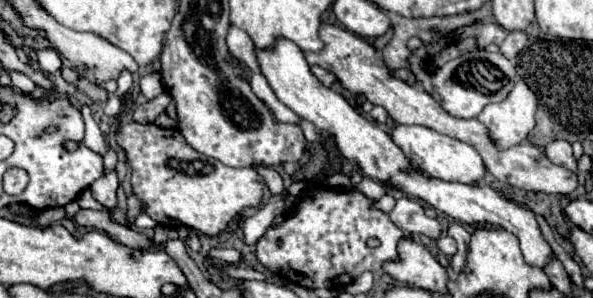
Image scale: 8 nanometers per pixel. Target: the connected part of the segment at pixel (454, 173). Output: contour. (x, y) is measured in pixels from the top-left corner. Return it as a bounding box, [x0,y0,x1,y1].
[391,124,485,182]

